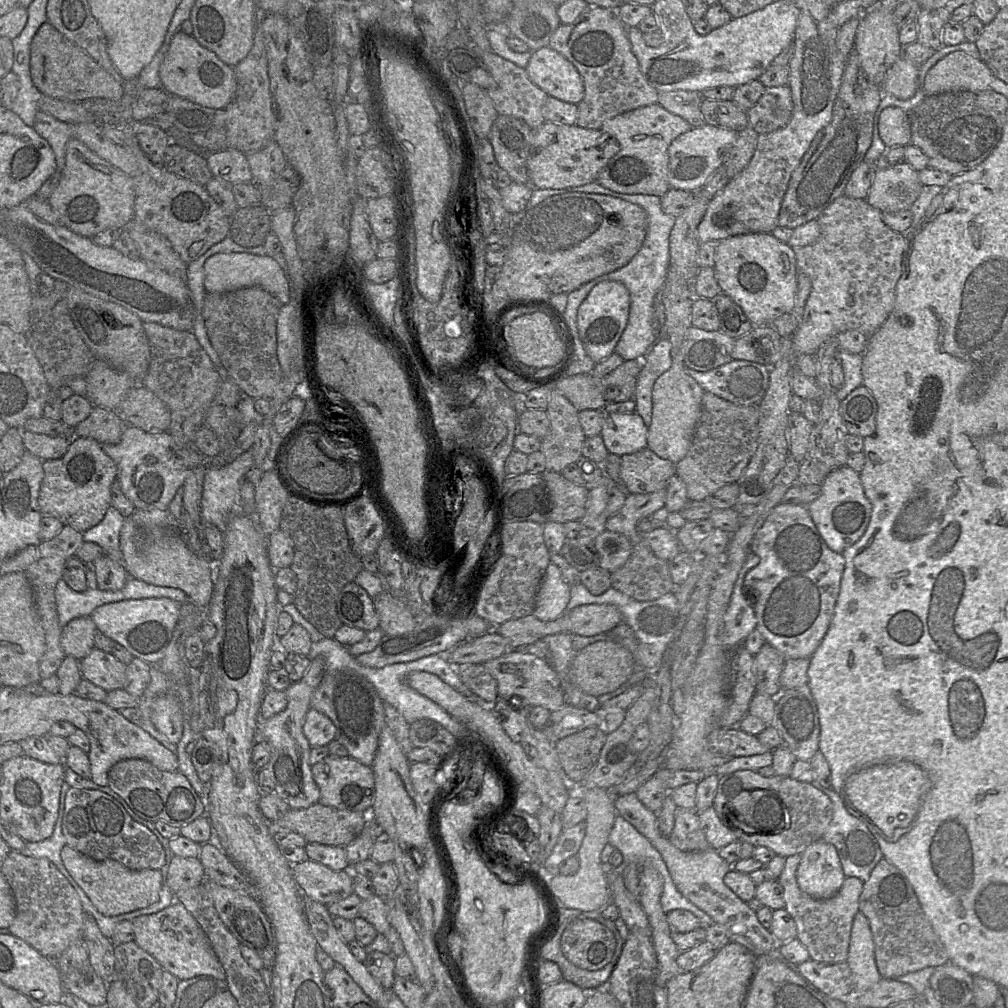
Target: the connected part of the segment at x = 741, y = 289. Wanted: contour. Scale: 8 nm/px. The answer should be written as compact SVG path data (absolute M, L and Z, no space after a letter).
M772 233L742 234L720 240L714 270L722 292L743 309L755 326L768 325L778 316L792 312L798 287L795 250Z

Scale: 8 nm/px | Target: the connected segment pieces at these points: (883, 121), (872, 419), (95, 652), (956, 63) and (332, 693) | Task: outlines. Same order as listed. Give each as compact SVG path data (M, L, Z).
M889 106L883 109L878 129L880 138L887 148L906 146L911 142L908 114L900 107Z
M863 385L854 389L841 401L841 413L848 434L868 437L875 432L877 403Z
M93 648L90 653L79 660L82 678L106 692L123 689L126 681L126 665L113 654Z
M954 51L939 60L926 74L926 96L952 91L980 92L991 89L994 75L982 59Z
M332 671L323 675L321 682L312 694L310 707L328 716L336 727L335 739L348 751L349 757L363 765L371 766L378 748L379 735L386 725L384 702L374 686L355 671Z

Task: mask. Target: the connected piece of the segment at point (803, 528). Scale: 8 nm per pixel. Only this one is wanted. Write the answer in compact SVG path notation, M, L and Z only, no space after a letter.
M779 503L769 513L762 526L755 533L751 544L750 552L759 556L760 561L754 568L750 569L746 574L752 574L750 585L753 590L758 592L758 616L756 614L756 628L768 643L778 650L783 657L788 659L810 658L823 640L830 622L834 614L834 607L840 590L840 581L844 570L845 559L841 553L832 551L817 530L806 505Z

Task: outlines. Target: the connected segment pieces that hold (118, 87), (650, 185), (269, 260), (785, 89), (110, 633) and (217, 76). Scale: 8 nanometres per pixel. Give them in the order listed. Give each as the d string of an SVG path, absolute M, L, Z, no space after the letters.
M48 22L39 27L31 41L30 76L41 94L63 101L81 103L91 98L120 100L123 96L122 82L115 80L83 49Z
M659 103L606 120L600 130L617 140L619 151L599 173L596 182L617 193L656 195L661 198L671 188L668 148L673 140L691 128L684 118L671 113Z
M217 253L204 264L204 287L207 293L228 292L236 289L259 286L282 305L289 302L289 283L280 265L271 256L249 253Z
M788 85L765 87L757 103L747 114L749 126L758 134L766 134L788 125L794 110L792 92Z
M170 598L129 599L103 604L90 614L97 630L124 646L133 657L157 665L164 657L178 623L182 603Z
M178 31L159 68L161 88L169 95L187 99L211 109L225 109L234 99L236 78L234 67L223 63L217 55L202 47L193 35Z

